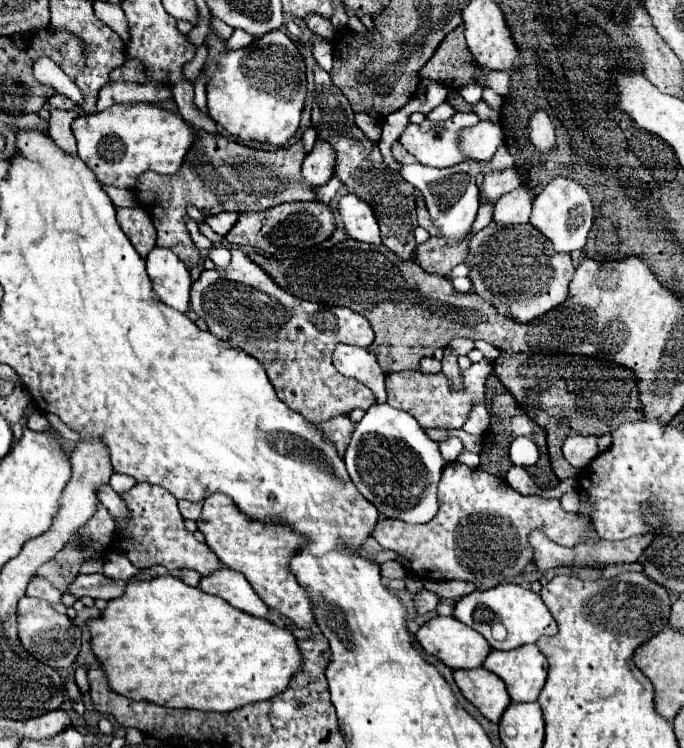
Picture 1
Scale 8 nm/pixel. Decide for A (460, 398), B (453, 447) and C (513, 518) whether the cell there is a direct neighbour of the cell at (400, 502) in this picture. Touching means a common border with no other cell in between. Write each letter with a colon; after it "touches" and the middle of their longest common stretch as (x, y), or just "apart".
A: touches (408, 413)
B: touches (441, 453)
C: touches (436, 512)

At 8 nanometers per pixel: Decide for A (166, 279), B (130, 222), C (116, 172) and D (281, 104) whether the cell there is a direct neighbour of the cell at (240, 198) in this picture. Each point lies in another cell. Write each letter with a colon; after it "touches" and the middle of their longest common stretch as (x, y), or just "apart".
A: touches (174, 253)
B: touches (152, 222)
C: touches (155, 172)
D: touches (285, 145)

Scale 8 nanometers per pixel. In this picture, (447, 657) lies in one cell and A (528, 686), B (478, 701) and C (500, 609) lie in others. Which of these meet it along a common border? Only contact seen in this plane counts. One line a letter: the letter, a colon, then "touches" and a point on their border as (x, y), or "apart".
A: touches (486, 657)
B: touches (467, 668)
C: touches (473, 629)

